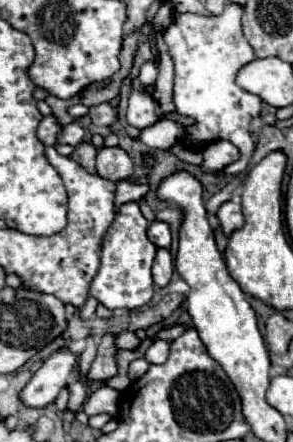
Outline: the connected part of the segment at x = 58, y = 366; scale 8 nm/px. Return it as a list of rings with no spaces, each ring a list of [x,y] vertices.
[[[67,346],[57,348],[27,382],[21,392],[21,402],[33,408],[43,408],[55,402],[61,388],[69,384],[77,360],[77,354],[73,354]]]

